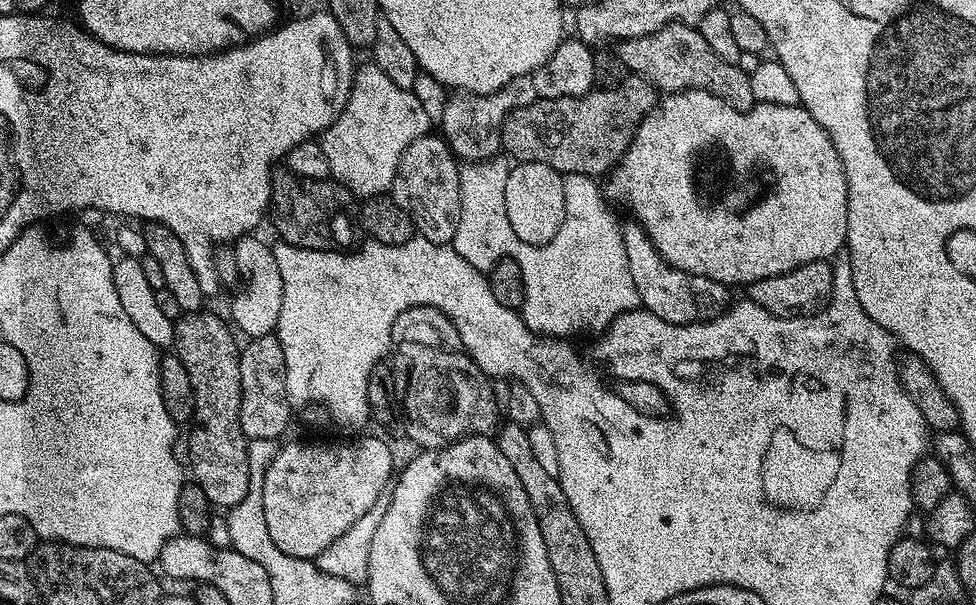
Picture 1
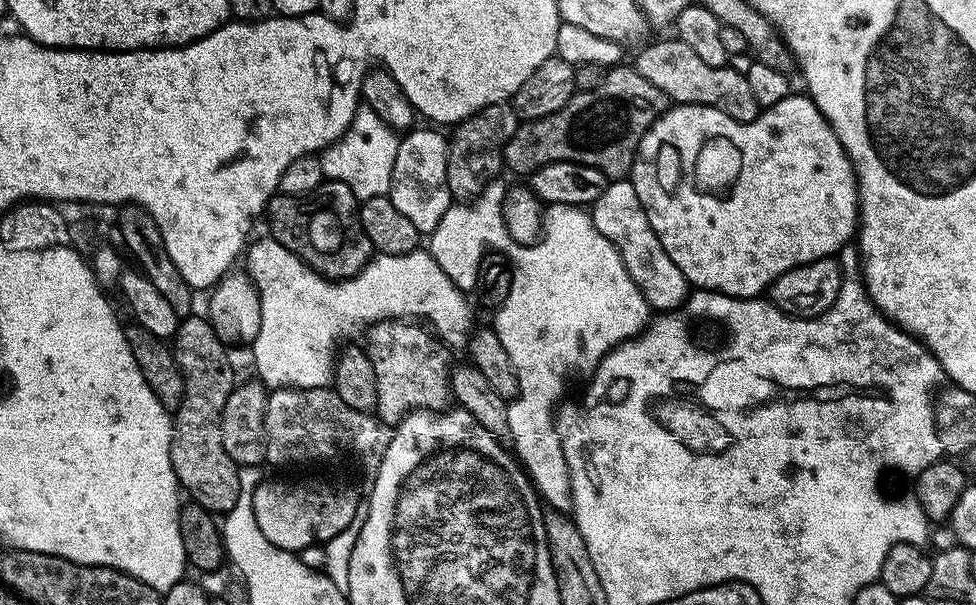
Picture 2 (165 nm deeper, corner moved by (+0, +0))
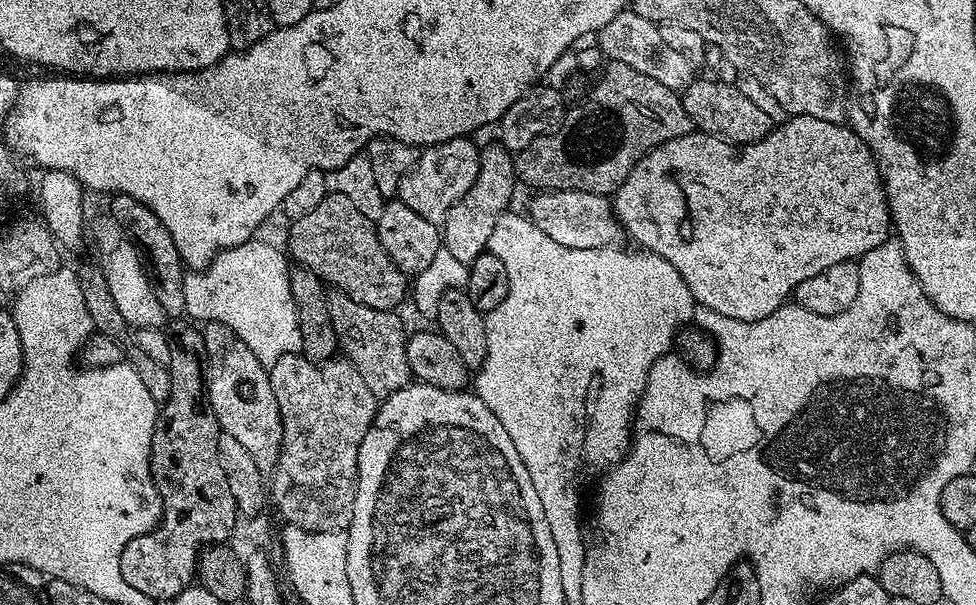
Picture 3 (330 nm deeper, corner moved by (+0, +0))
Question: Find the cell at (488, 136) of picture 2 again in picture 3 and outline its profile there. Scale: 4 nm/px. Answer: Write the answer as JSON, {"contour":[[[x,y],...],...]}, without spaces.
{"contour":[[[493,142],[480,148],[480,165],[478,178],[474,178],[474,186],[450,210],[442,225],[442,244],[464,264],[471,265],[487,249],[490,234],[494,234],[494,226],[498,218],[509,211],[512,195],[518,189],[516,179],[516,161],[513,153],[506,145]]]}

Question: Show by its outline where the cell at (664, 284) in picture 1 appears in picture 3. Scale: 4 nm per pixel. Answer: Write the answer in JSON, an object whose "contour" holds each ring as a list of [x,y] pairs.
{"contour":[[[544,190],[532,200],[532,205],[526,209],[527,215],[533,224],[536,224],[550,238],[557,240],[567,248],[590,250],[591,248],[607,248],[617,243],[616,239],[622,236],[622,225],[614,211],[614,204],[607,196],[590,194],[589,192],[573,192],[571,190]]]}

